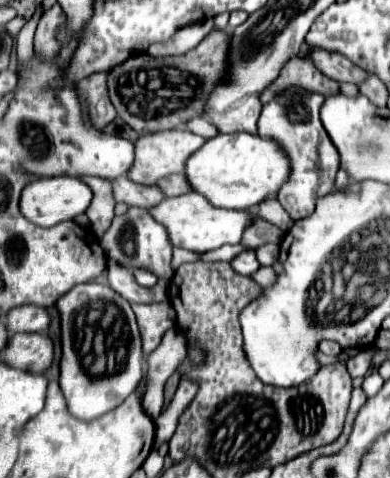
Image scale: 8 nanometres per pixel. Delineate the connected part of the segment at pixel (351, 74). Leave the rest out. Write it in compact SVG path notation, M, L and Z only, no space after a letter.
M313 49L313 61L327 77L339 81L339 83L363 83L367 79L367 71L353 65L349 59L345 59L339 53L329 53L323 49Z

